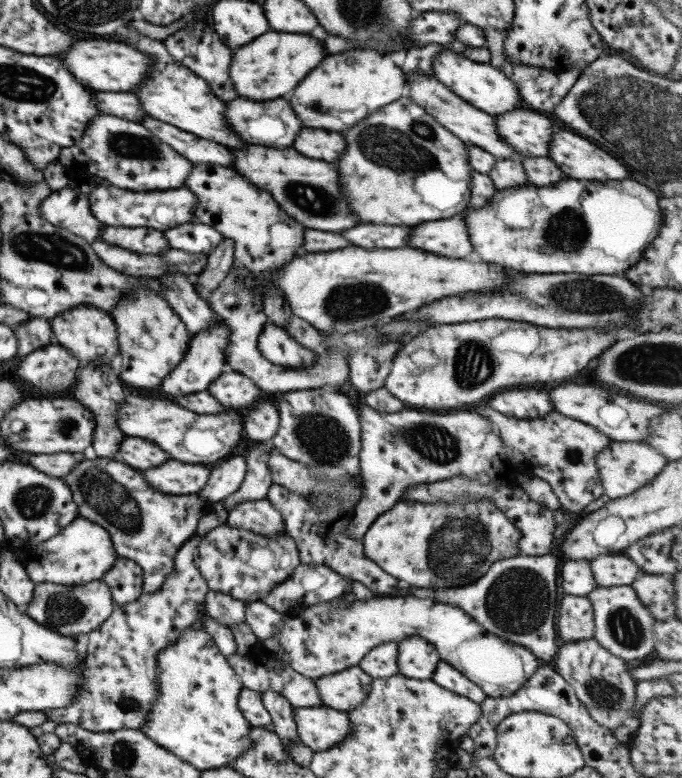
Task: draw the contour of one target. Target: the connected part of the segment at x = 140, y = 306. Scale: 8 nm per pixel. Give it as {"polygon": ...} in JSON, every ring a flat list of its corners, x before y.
{"polygon":[[135,289,122,298,110,315,118,333,122,368,119,378,125,386,136,388,159,388,162,380,184,359,191,334,184,322,164,297,149,289]]}

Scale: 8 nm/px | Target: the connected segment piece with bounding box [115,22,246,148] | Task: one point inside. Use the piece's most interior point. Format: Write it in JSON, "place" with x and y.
{"place":[175,95]}

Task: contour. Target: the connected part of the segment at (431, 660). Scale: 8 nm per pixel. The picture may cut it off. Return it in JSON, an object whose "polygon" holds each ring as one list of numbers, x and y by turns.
{"polygon":[[410,635,398,644,398,668,402,676,431,679,441,661,434,645,418,635]]}

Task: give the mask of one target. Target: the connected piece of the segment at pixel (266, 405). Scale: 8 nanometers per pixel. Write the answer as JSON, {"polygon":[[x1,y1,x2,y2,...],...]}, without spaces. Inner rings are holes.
{"polygon":[[275,399,258,402,245,414,245,436,249,442,268,442,279,429,279,412]]}

